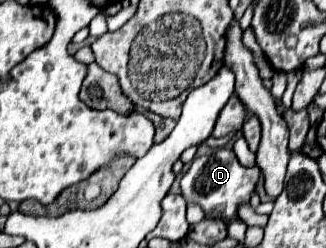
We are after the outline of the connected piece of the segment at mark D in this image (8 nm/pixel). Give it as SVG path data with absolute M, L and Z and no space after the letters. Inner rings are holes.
M217 149L211 155L195 157L187 173L181 177L181 191L185 201L197 203L205 209L207 217L227 217L235 219L237 217L237 205L243 201L249 201L251 193L255 191L257 179L261 171L259 167L241 167L237 161L235 153L231 149Z

